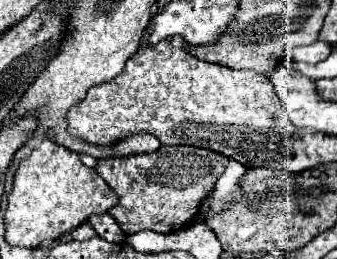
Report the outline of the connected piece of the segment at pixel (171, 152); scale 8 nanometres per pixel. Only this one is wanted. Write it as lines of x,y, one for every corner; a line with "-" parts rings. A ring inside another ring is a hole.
163,145
153,153
111,157
103,161
99,159
95,171
119,197
119,205
115,205
109,215
119,223
125,235
143,229
155,233
171,233
189,227
189,223
197,217
201,199
213,191
217,177
223,173
227,161
227,157
209,149
-
107,173
115,173
115,177
107,179

